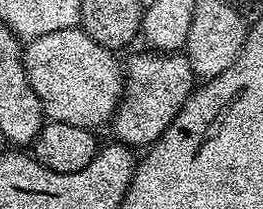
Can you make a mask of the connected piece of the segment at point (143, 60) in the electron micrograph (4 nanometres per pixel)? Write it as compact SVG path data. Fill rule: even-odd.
M151 48L145 51L145 54L130 55L128 62L126 58L123 63L124 95L110 123L111 137L133 148L147 148L157 142L194 89L194 75L183 53L157 52Z

